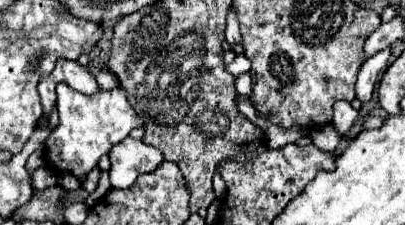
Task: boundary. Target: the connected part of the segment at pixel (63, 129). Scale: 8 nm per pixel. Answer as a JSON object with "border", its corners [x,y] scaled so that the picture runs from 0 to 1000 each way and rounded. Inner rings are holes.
{"border":[[[148,369],[138,404],[143,404],[138,476],[143,476],[148,547],[119,600],[109,636],[114,716],[138,760],[178,769],[193,804],[207,804],[212,778],[242,733],[242,707],[262,689],[277,644],[311,618],[331,564],[351,564],[351,529],[336,511],[336,493],[316,458],[306,396],[207,422],[207,413],[173,396],[163,369]]]}

